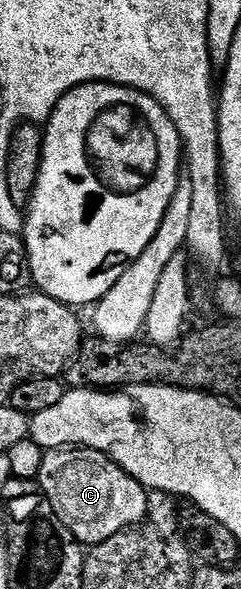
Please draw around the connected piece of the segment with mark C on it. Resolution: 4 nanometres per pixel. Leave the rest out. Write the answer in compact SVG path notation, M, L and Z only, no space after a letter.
M51 449L46 452L41 461L41 473L37 480L39 490L53 505L53 513L73 533L73 537L80 545L94 545L109 541L122 531L138 528L148 518L147 506L148 490L142 487L129 473L125 473L105 453L90 449Z

